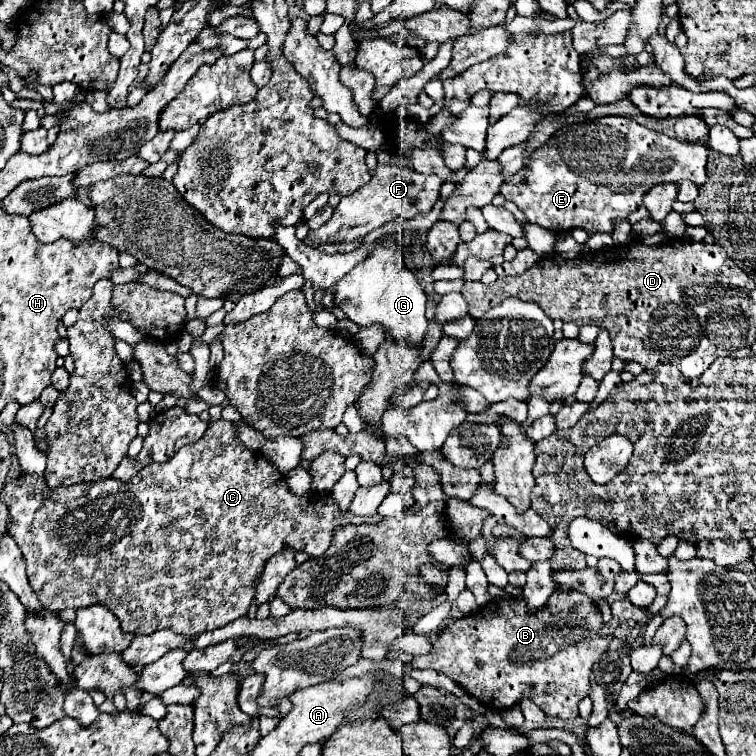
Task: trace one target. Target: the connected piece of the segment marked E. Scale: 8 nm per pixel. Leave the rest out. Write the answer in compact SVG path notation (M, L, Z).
M600 117L592 121L572 123L558 129L542 147L536 150L530 160L518 173L512 175L501 186L500 193L505 199L518 205L518 209L536 223L552 233L570 229L584 229L588 235L612 233L614 219L624 219L642 205L642 197L650 187L664 181L692 181L702 187L708 181L706 161L708 147L704 143L682 143L668 135L650 131L636 121L624 121L626 117Z

